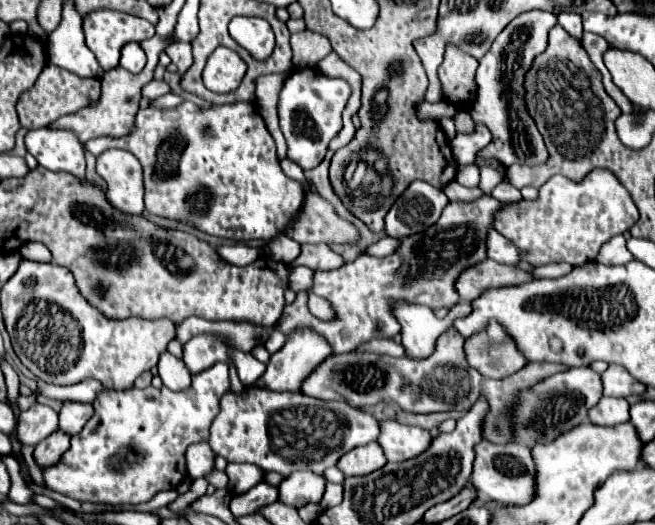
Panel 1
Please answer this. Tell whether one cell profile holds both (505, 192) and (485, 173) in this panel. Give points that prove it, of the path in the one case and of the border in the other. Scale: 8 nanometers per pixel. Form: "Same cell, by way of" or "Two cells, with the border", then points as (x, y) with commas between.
Two cells, with the border (490, 195), (490, 193), (493, 191), (493, 188), (497, 186), (499, 182), (502, 182), (502, 179), (505, 177)

